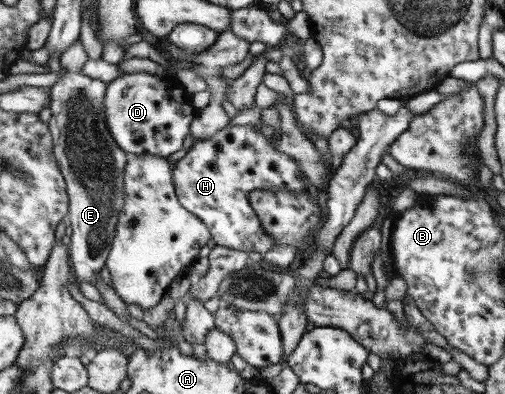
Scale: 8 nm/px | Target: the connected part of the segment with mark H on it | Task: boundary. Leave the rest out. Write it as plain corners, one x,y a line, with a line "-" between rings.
254,125
226,126
214,137
196,140
193,147
186,155
177,161
173,173
173,180
177,188
177,194
186,209
197,214
198,218
208,226
216,245
236,249
244,252
256,251
264,254
270,251
275,243
273,235
262,228
262,219
253,208
249,195
257,189
282,188
296,192
297,194
307,192
304,182
300,178
298,165
287,153
277,149
279,131
273,134
273,139
266,140
260,130

